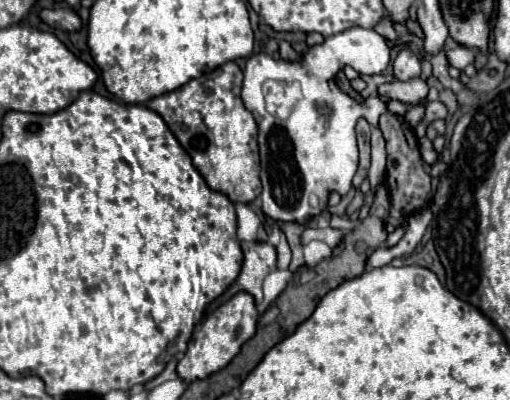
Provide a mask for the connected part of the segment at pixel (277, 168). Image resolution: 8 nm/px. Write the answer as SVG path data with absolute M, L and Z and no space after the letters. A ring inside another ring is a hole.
M352 27L337 35L327 37L321 45L309 47L301 53L299 61L273 59L271 55L251 55L245 67L241 99L253 113L259 125L259 151L261 151L261 183L263 183L263 213L275 221L293 221L305 225L311 217L319 215L329 201L329 193L337 191L347 195L351 191L351 179L357 171L359 153L355 139L355 125L359 117L365 117L371 125L377 125L387 105L379 97L369 97L363 105L351 99L335 83L335 75L349 65L361 75L380 74L391 61L387 41L373 29ZM267 79L297 85L303 93L295 113L281 121L265 111L263 83Z

